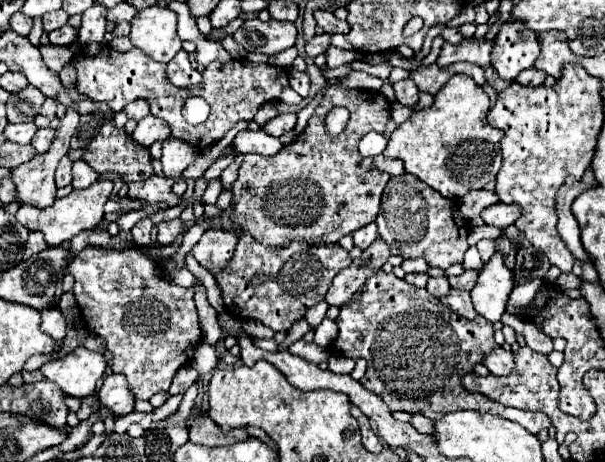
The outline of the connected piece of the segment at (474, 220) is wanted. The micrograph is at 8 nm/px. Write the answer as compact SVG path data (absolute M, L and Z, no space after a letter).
M474 190L474 192L470 192L470 194L466 194L458 200L458 210L472 227L482 226L485 223L480 213L484 208L488 208L496 202L498 202L496 192L492 192L492 190Z

